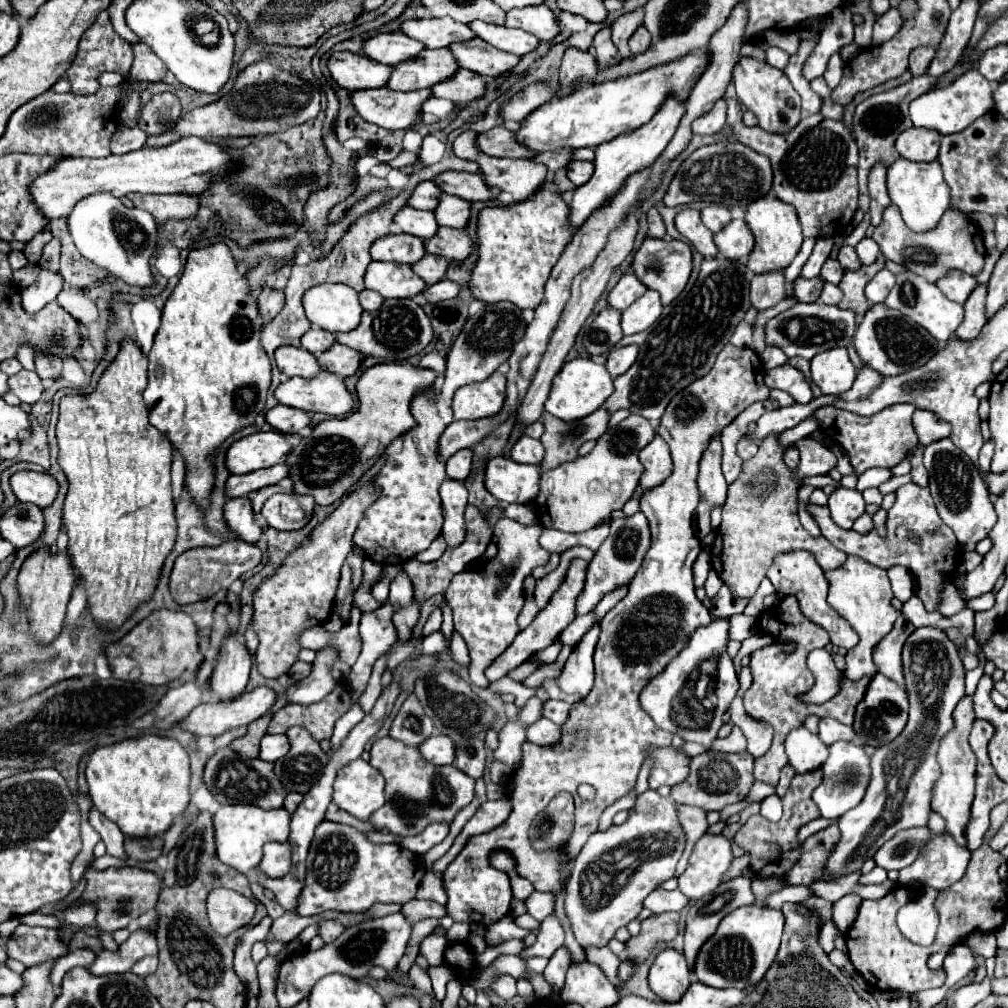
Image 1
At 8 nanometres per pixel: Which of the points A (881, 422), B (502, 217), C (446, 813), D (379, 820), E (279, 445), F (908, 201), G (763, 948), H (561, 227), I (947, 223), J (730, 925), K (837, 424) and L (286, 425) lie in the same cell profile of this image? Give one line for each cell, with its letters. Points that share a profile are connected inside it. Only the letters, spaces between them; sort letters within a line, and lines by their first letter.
A K
B H
C D
E
F
G J
I
L

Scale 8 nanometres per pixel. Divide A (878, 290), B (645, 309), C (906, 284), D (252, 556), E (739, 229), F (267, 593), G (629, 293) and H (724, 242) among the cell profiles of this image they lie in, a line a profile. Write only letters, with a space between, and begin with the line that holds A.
A
B
C
D
E H
F
G

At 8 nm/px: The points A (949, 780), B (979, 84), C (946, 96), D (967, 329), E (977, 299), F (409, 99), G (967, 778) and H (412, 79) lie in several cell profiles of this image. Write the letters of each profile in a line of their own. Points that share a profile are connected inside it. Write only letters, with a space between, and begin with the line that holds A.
A G
B C
D E
F
H

